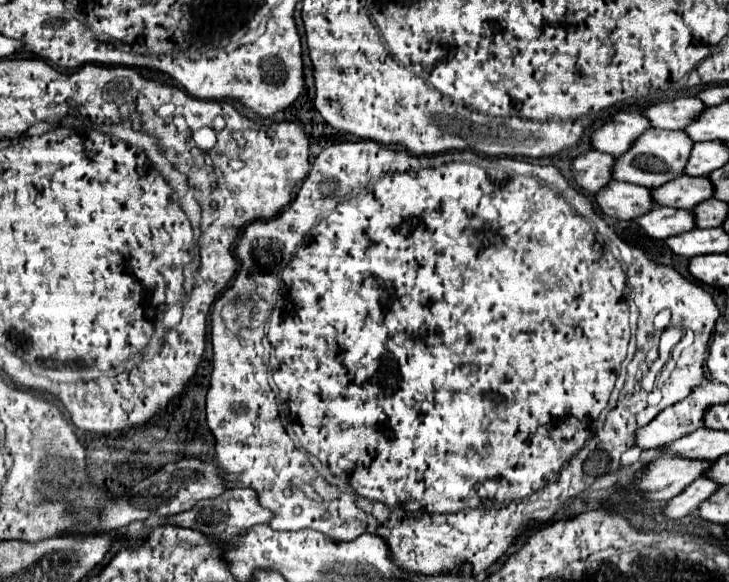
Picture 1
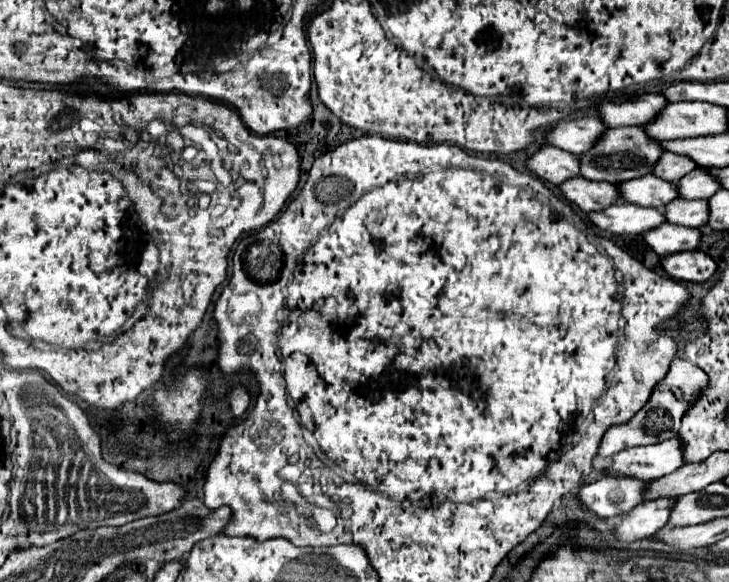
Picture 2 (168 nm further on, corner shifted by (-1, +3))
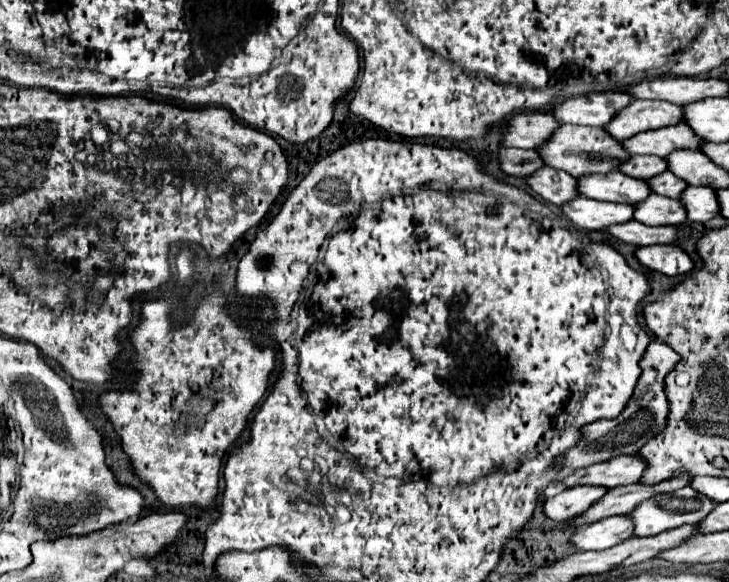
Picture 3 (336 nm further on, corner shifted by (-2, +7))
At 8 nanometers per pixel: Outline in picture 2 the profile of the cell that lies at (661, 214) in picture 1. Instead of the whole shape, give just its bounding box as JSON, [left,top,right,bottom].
[586,201,662,235]

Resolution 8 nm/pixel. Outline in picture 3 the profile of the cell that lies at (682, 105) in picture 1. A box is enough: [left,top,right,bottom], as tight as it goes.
[553,91,635,127]

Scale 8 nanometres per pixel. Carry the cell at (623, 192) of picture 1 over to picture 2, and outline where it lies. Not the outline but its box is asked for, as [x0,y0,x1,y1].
[560,177,618,213]

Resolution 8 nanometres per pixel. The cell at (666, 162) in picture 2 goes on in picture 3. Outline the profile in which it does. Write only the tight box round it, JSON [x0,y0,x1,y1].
[621,155,667,181]

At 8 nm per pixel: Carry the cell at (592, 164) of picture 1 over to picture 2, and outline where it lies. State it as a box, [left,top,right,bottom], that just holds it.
[526,147,580,185]

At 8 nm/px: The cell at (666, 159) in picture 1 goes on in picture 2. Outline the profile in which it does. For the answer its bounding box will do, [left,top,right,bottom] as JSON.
[578,125,662,183]

